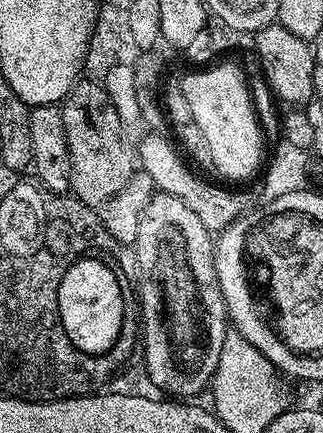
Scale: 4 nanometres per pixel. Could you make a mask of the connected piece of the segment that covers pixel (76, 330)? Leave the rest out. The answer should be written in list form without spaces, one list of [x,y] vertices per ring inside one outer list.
[[[81,258],[69,266],[58,286],[58,310],[66,338],[91,356],[97,356],[100,348],[110,347],[116,340],[116,328],[120,328],[120,300],[126,292],[112,270],[113,265],[103,259]]]

